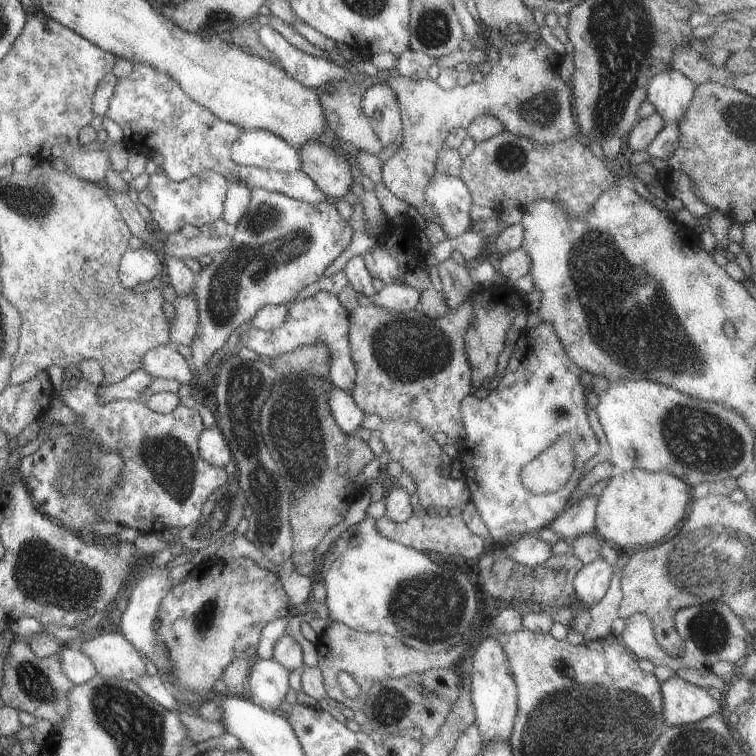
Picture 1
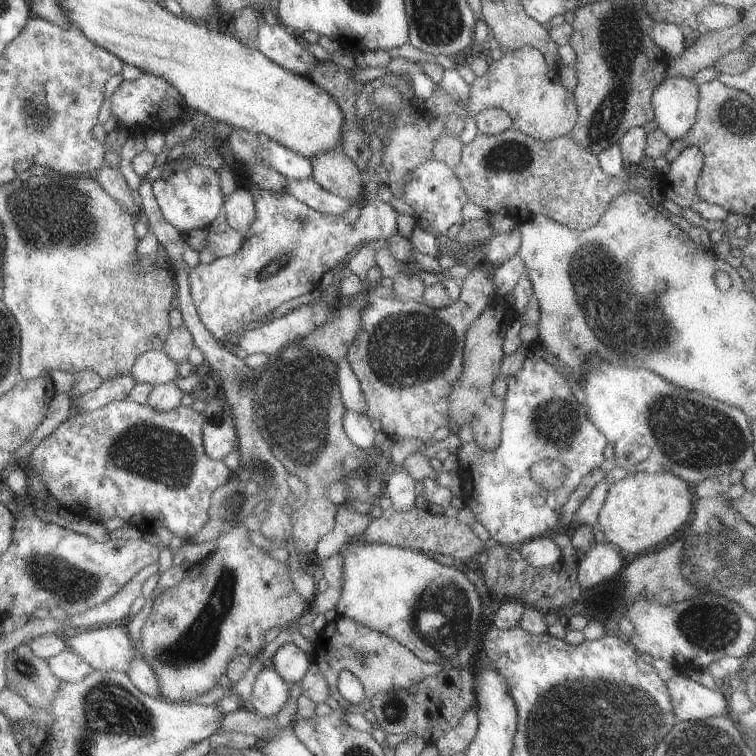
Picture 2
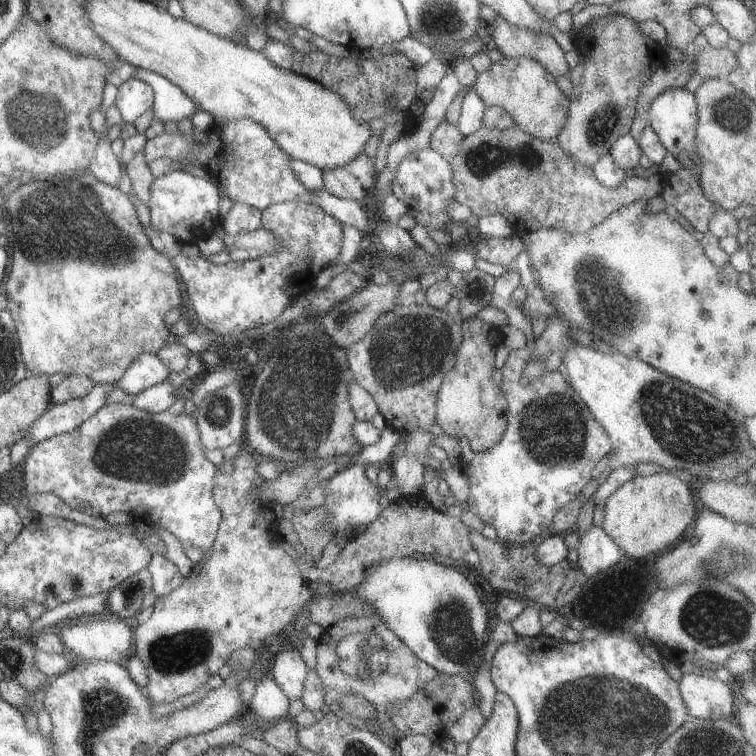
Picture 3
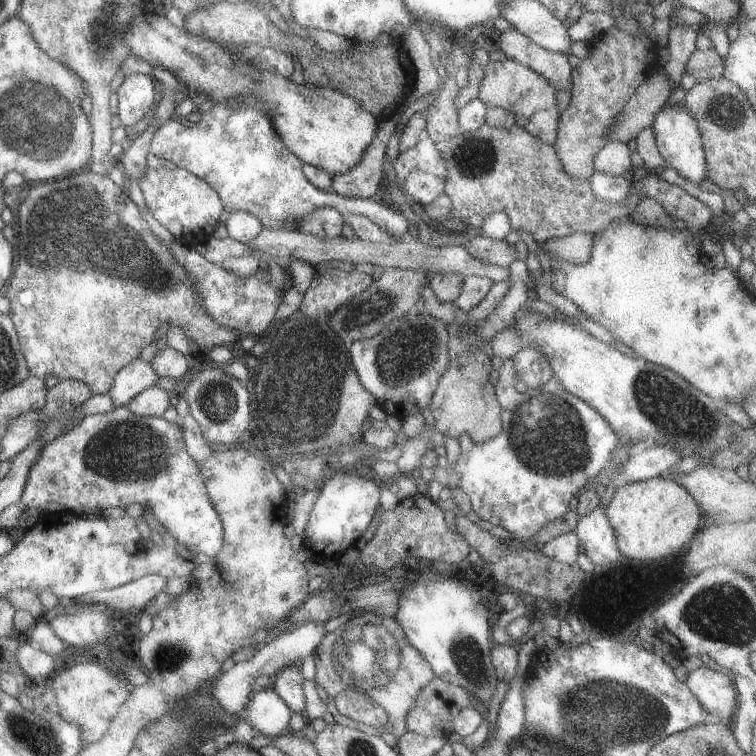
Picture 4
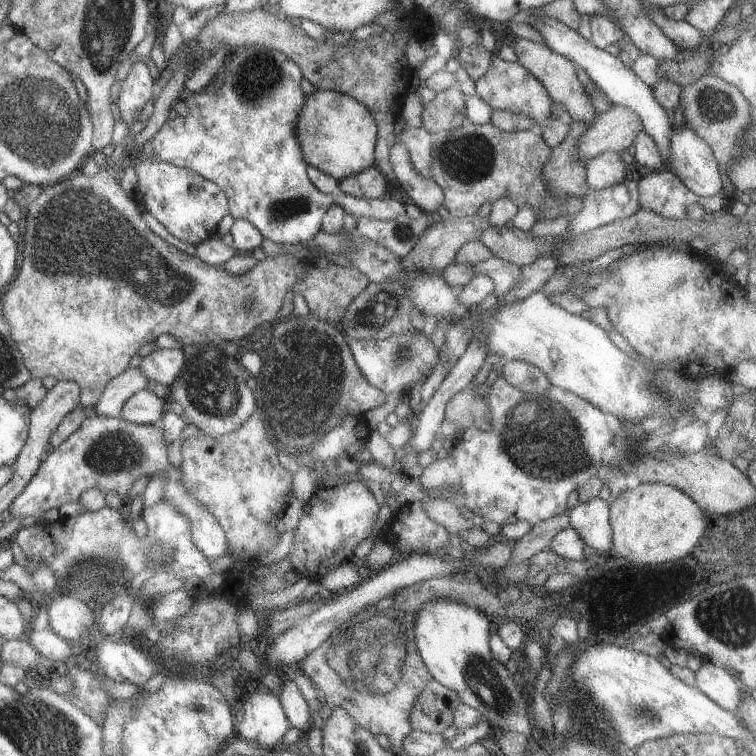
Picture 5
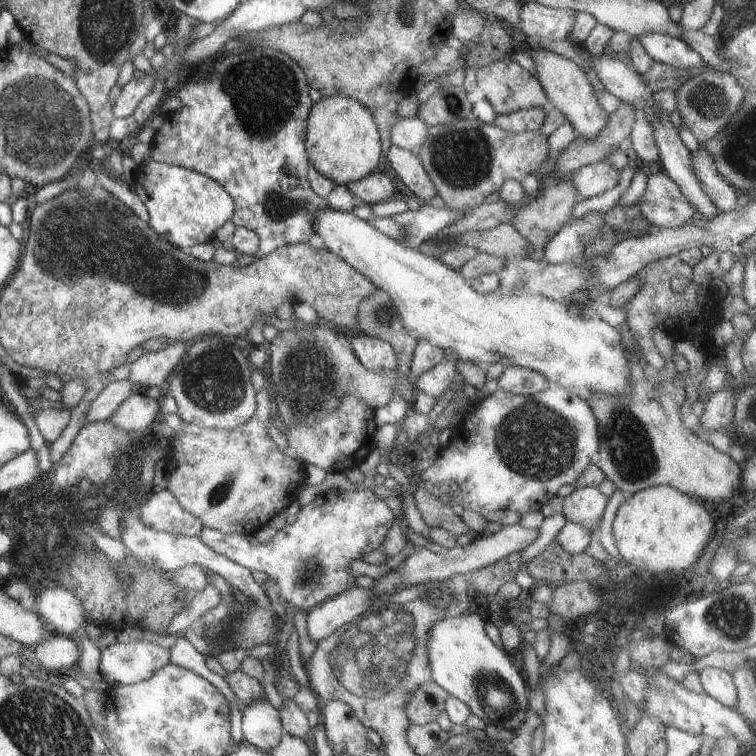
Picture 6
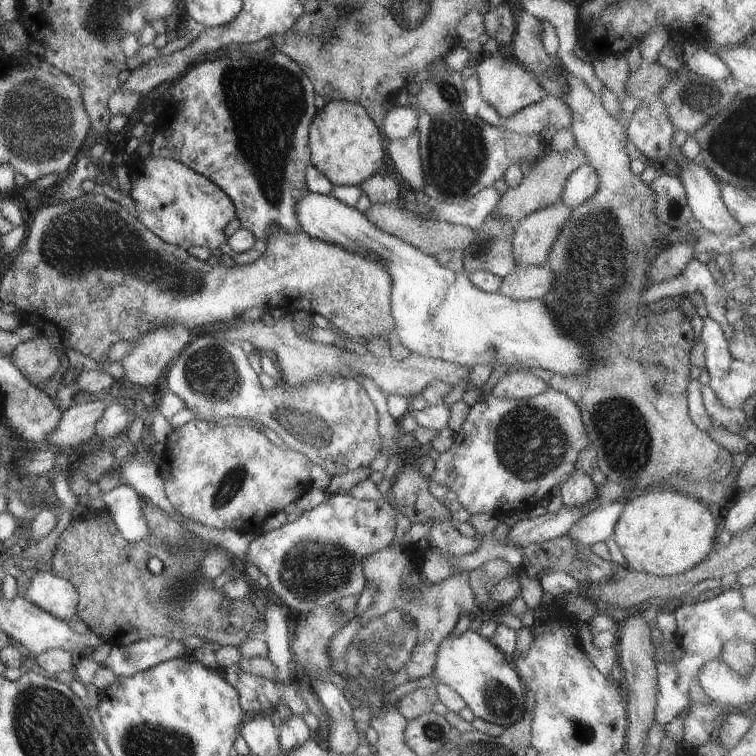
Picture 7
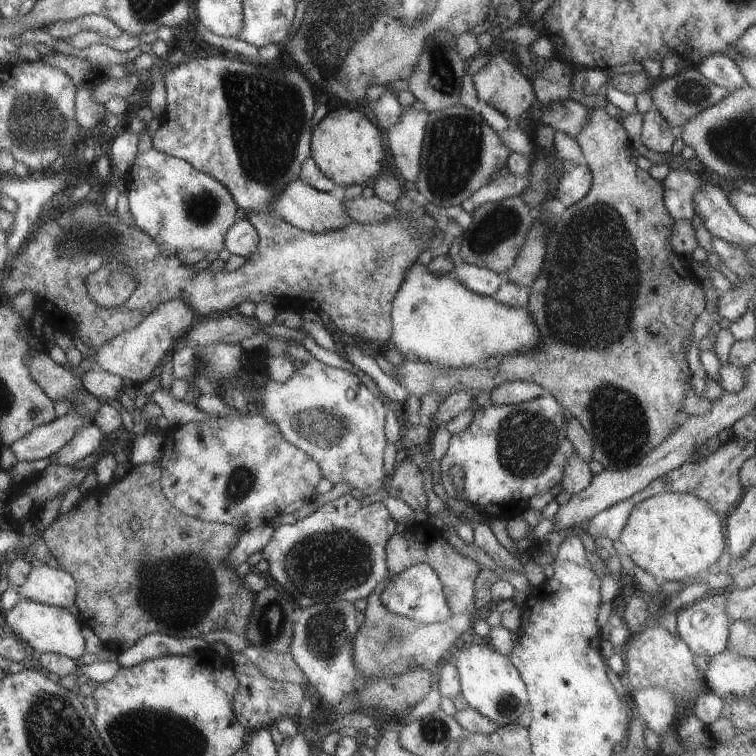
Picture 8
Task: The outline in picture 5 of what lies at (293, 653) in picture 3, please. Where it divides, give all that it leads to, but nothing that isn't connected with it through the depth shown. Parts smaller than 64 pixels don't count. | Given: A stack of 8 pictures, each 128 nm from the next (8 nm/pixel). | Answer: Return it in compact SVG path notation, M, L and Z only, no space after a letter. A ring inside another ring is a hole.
M291 680L282 684L277 696L287 723L301 732L309 730L311 718L308 705Z

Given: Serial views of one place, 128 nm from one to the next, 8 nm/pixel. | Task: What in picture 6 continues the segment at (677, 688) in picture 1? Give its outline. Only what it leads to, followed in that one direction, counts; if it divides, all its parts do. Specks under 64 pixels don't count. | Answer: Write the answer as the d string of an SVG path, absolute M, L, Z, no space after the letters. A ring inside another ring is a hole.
M705 667L698 671L702 692L727 706L734 708L736 688L730 674L717 667Z

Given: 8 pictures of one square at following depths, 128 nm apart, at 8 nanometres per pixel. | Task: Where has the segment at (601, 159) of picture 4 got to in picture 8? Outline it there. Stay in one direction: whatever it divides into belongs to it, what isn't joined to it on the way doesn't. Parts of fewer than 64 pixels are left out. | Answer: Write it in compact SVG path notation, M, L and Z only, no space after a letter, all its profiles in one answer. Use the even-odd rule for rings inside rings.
M583 162L575 165L573 169L563 171L557 180L554 194L555 198L564 206L576 204L590 190L592 176Z

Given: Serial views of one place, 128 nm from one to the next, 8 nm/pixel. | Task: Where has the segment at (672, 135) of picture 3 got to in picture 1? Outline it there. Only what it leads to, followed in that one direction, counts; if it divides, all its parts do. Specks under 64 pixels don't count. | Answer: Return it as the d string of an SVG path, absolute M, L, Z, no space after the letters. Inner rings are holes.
M669 68L651 76L646 84L647 102L663 118L665 125L679 122L687 110L696 85L677 70Z

